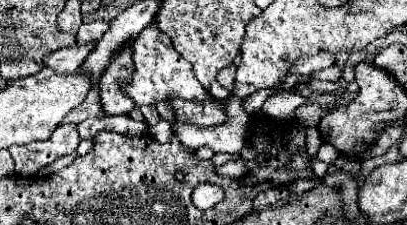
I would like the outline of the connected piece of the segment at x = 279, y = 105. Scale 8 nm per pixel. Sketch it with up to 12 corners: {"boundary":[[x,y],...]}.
{"boundary":[[281,91],[264,102],[261,113],[275,121],[295,119],[309,99]]}

